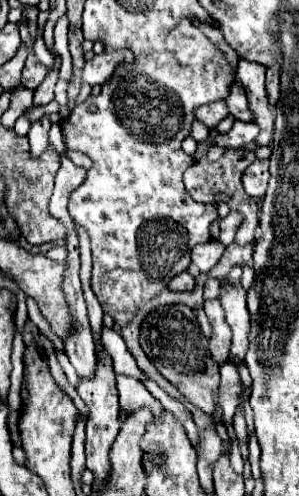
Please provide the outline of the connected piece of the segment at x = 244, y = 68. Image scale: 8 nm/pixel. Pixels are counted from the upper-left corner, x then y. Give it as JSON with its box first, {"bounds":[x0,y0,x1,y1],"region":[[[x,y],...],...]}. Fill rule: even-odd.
{"bounds":[237,59,273,147],"region":[[[241,59],[237,67],[237,79],[243,83],[245,91],[249,93],[247,97],[251,101],[251,113],[255,113],[253,123],[257,123],[261,129],[255,143],[269,147],[273,137],[273,113],[269,111],[269,97],[265,91],[265,69],[259,63]]]}

